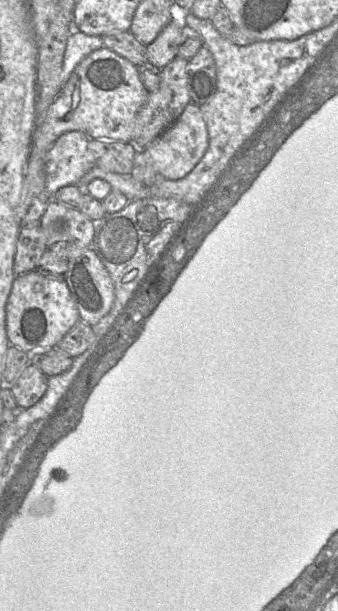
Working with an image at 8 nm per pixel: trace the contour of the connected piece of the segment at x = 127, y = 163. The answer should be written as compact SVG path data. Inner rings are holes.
M89 139L89 149L96 159L96 166L117 174L131 174L137 147L132 142Z

